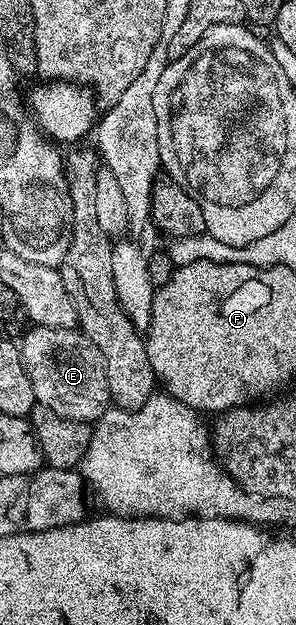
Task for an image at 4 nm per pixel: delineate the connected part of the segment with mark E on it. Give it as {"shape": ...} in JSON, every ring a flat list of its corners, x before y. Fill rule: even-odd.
{"shape":[[33,326,28,330,25,337,20,337,19,347,37,403,68,420,96,422,110,403,105,363,99,350,77,328]]}

